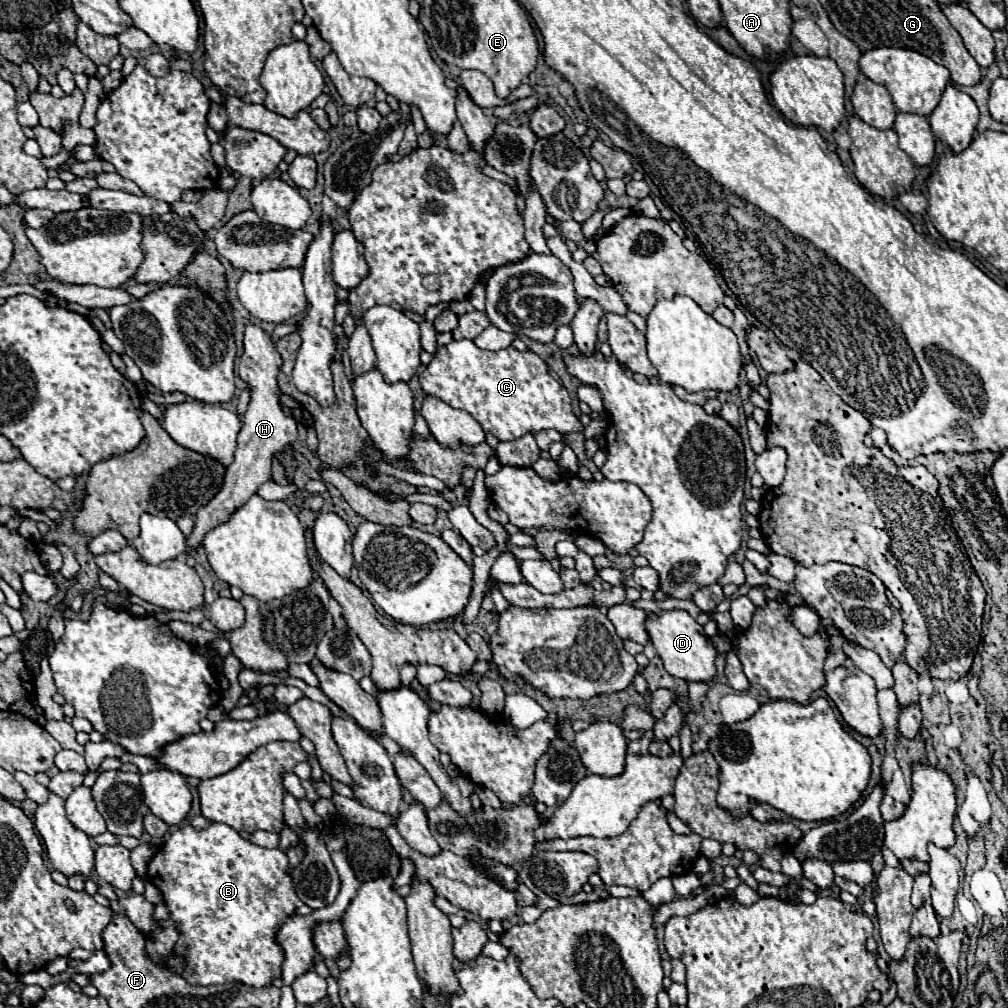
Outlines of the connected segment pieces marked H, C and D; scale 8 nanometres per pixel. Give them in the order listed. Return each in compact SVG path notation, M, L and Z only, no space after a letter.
M247 325L245 339L243 339L243 355L239 359L239 377L247 383L251 389L251 403L247 413L243 415L243 427L239 431L237 439L237 451L235 461L231 467L227 467L223 485L217 491L217 495L195 513L195 527L185 537L187 553L193 555L197 547L201 545L205 533L209 533L213 527L229 521L229 517L245 503L251 495L255 495L257 487L261 483L267 483L271 479L271 457L279 451L283 451L289 443L297 439L297 421L287 417L279 403L279 385L277 385L277 373L281 367L281 357L271 343L269 335L257 327Z
M451 341L435 351L433 361L419 373L419 385L427 395L439 397L455 409L467 411L485 433L491 433L501 443L515 441L525 433L539 433L543 429L555 429L559 433L581 431L581 421L571 411L571 399L561 381L549 375L547 363L533 351L517 351L513 347L501 351L483 351L473 341Z
M663 611L657 615L657 619L647 619L645 627L647 627L647 633L651 637L651 643L655 645L657 655L661 657L665 669L673 677L681 677L685 681L701 681L701 683L709 683L717 677L717 669L715 669L717 649L703 635L703 627L689 613Z

